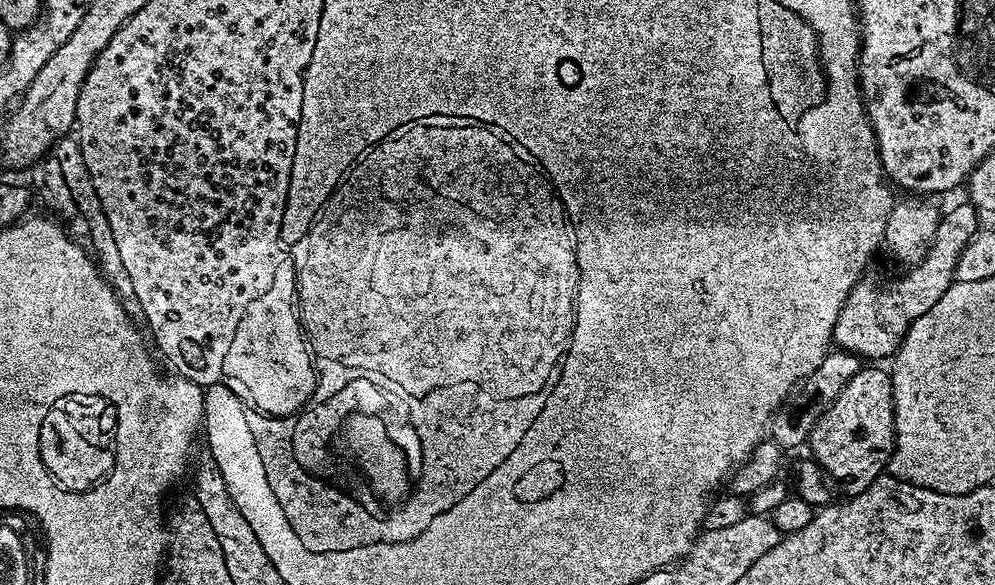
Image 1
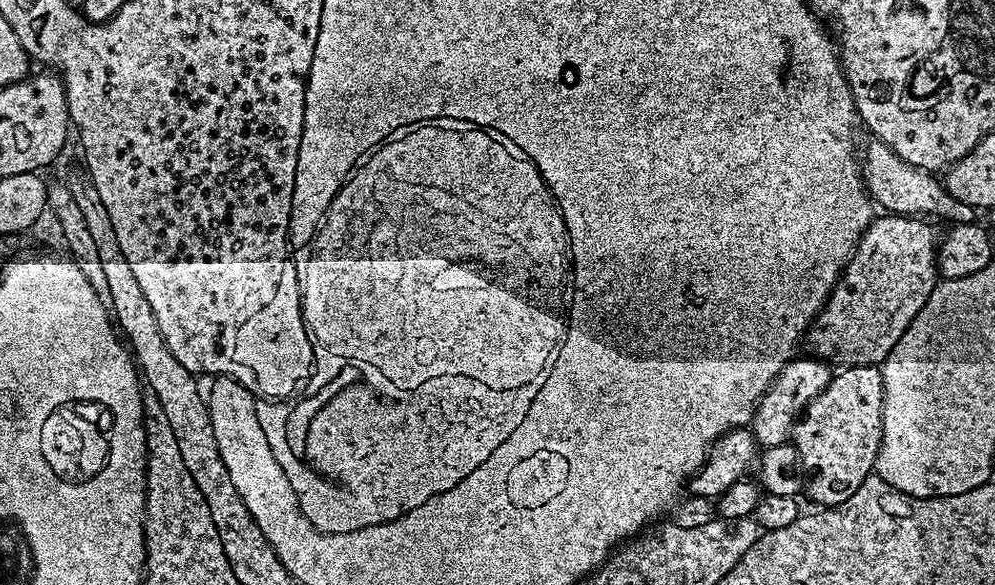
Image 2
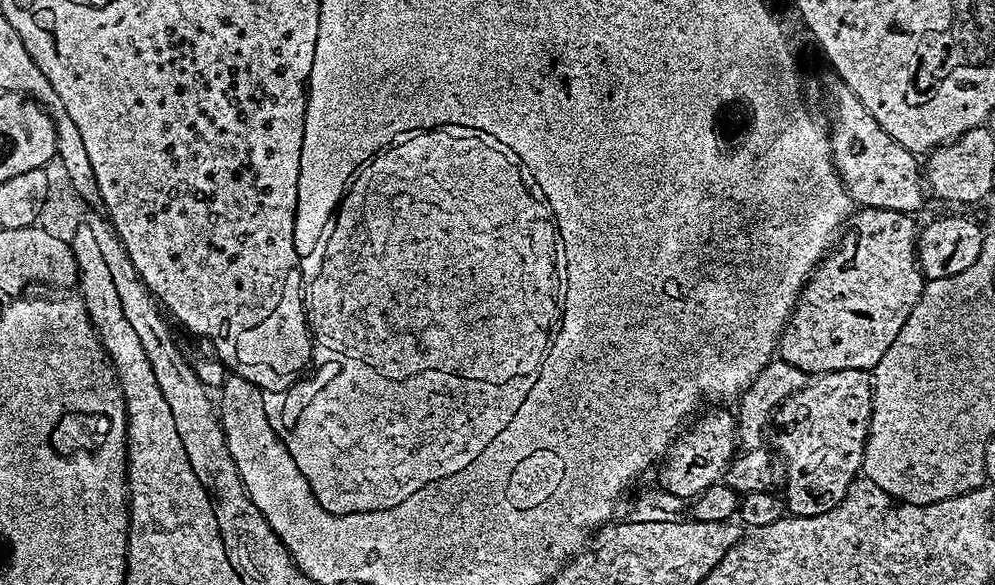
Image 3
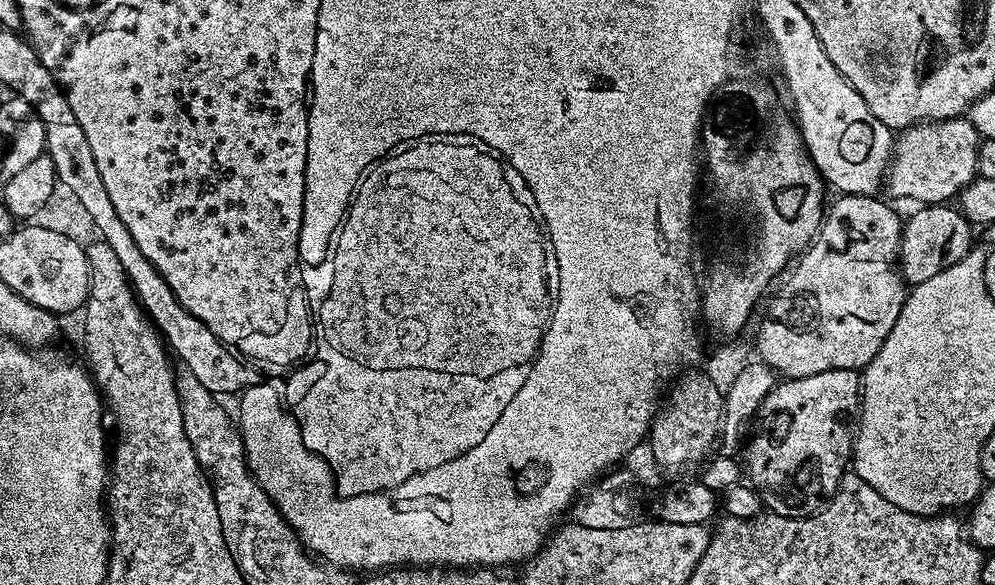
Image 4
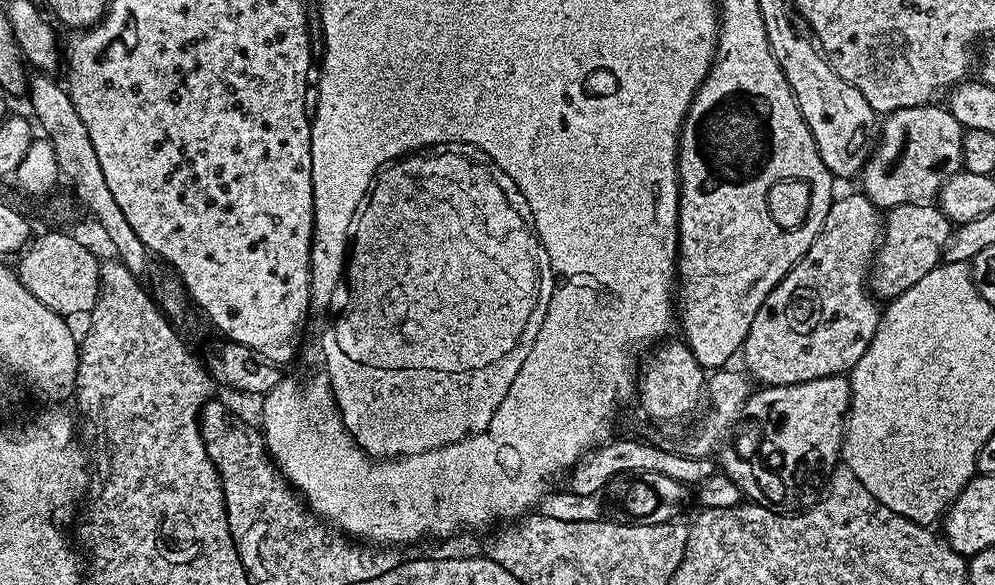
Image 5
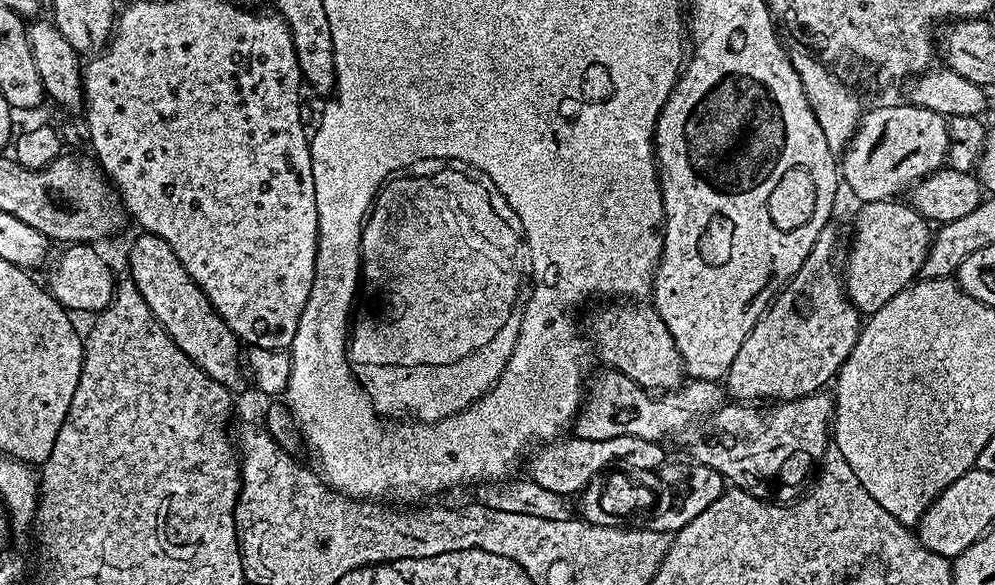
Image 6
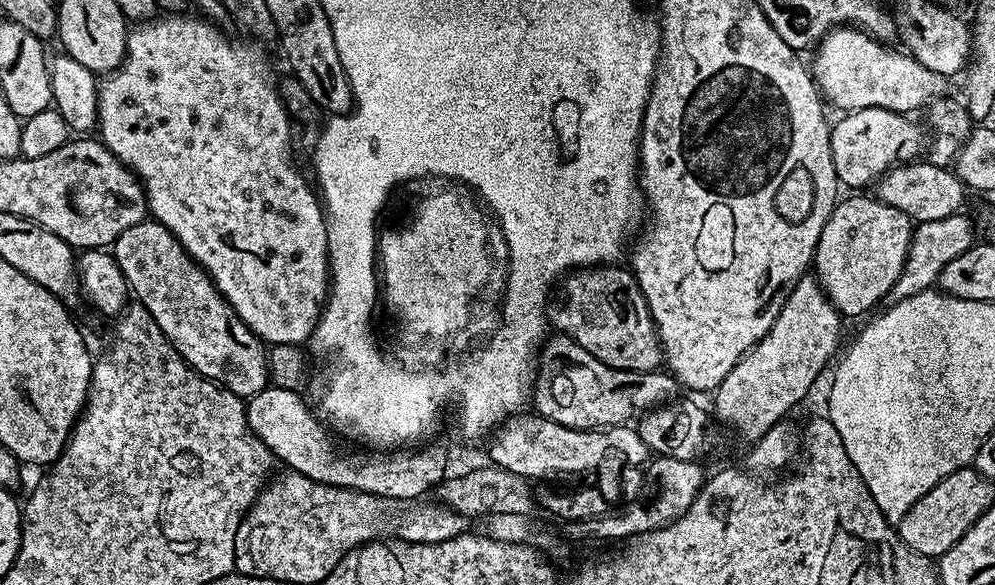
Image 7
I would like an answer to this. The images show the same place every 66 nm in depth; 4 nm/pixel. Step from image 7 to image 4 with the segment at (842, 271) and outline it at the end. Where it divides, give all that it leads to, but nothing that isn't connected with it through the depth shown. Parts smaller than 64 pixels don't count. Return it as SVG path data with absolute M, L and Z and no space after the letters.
M930 204L915 209L912 217L905 219L900 233L900 254L898 267L905 285L915 286L934 278L944 267L962 262L966 254L974 247L972 241L973 225L968 223L959 207L948 204Z

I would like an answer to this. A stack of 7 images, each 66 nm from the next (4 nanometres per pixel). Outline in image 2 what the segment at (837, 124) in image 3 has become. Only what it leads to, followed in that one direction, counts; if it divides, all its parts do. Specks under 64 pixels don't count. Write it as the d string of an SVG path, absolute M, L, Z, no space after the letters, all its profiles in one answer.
M872 140L861 153L861 176L864 186L873 203L885 213L891 215L911 216L913 218L928 218L930 214L948 220L952 224L974 224L978 220L978 210L950 195L948 189L931 172L910 166L903 162L884 143Z

